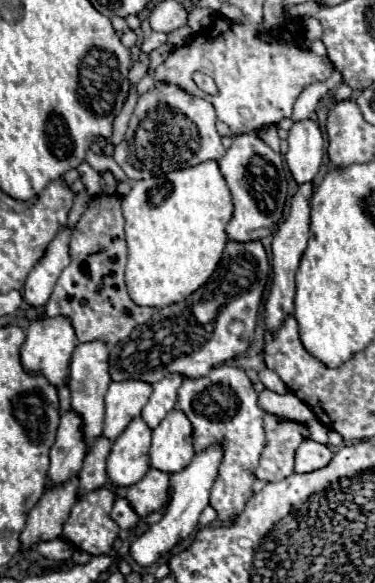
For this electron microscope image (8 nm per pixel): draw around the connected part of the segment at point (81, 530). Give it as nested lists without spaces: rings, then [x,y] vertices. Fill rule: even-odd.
[[[105,487],[81,495],[77,499],[77,503],[73,505],[67,523],[63,525],[63,539],[67,539],[77,549],[87,551],[91,555],[107,555],[107,553],[111,553],[113,543],[115,543],[117,533],[119,533],[119,525],[109,515],[115,499],[117,499],[117,493],[113,493],[111,489],[105,489]]]

